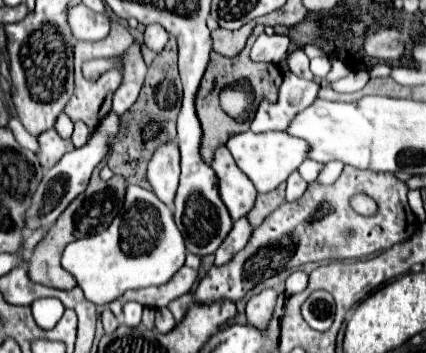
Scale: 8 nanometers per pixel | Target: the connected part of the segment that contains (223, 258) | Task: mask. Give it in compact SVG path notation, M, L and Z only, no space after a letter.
M240 217L238 221L234 221L232 231L230 231L228 237L224 239L224 243L218 247L218 251L214 253L214 257L216 257L216 259L214 259L214 265L216 265L216 267L222 267L222 265L230 263L232 257L246 247L250 233L252 233L252 229L250 229L246 217Z

